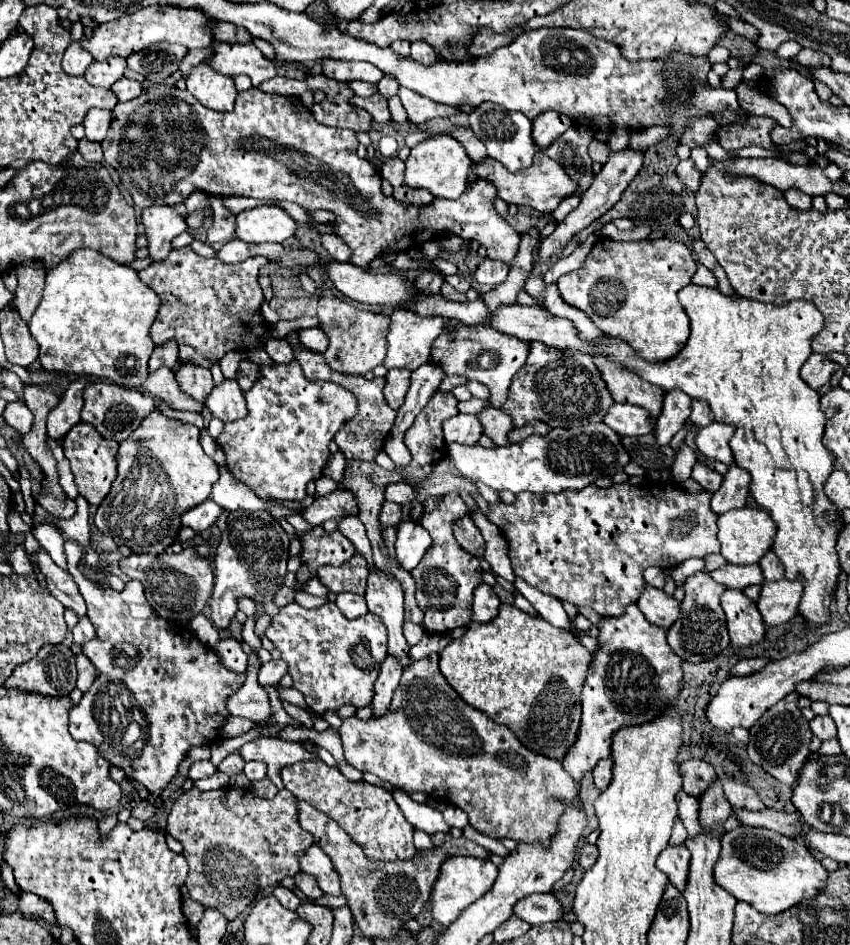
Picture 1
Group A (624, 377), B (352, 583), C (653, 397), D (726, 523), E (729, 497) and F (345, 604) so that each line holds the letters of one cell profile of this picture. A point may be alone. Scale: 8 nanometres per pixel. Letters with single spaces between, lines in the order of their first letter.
A C
B
D
E
F

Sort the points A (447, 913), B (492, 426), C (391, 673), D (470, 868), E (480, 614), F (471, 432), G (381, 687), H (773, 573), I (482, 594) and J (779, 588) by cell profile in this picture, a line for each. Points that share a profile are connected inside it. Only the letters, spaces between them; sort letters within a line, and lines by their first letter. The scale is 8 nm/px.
A D
B
C G
E I
F
H
J

